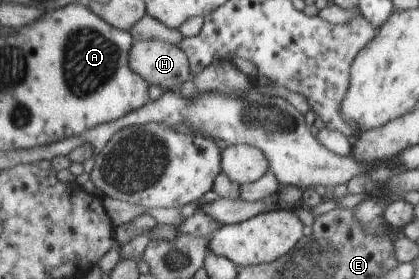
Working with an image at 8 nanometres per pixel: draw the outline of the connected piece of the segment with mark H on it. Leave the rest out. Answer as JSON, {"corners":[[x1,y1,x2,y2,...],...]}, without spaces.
{"corners":[[161,40,135,41,130,52,130,68,153,85,176,91,192,76,185,51]]}

